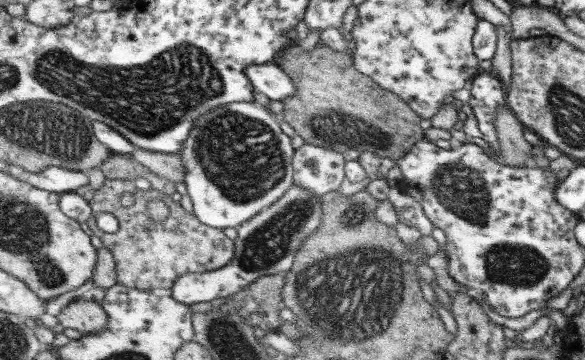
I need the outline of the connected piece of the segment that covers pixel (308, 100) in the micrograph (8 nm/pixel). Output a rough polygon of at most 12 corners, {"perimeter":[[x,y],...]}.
{"perimeter":[[321,44],[279,53],[305,144],[399,161],[422,118]]}

